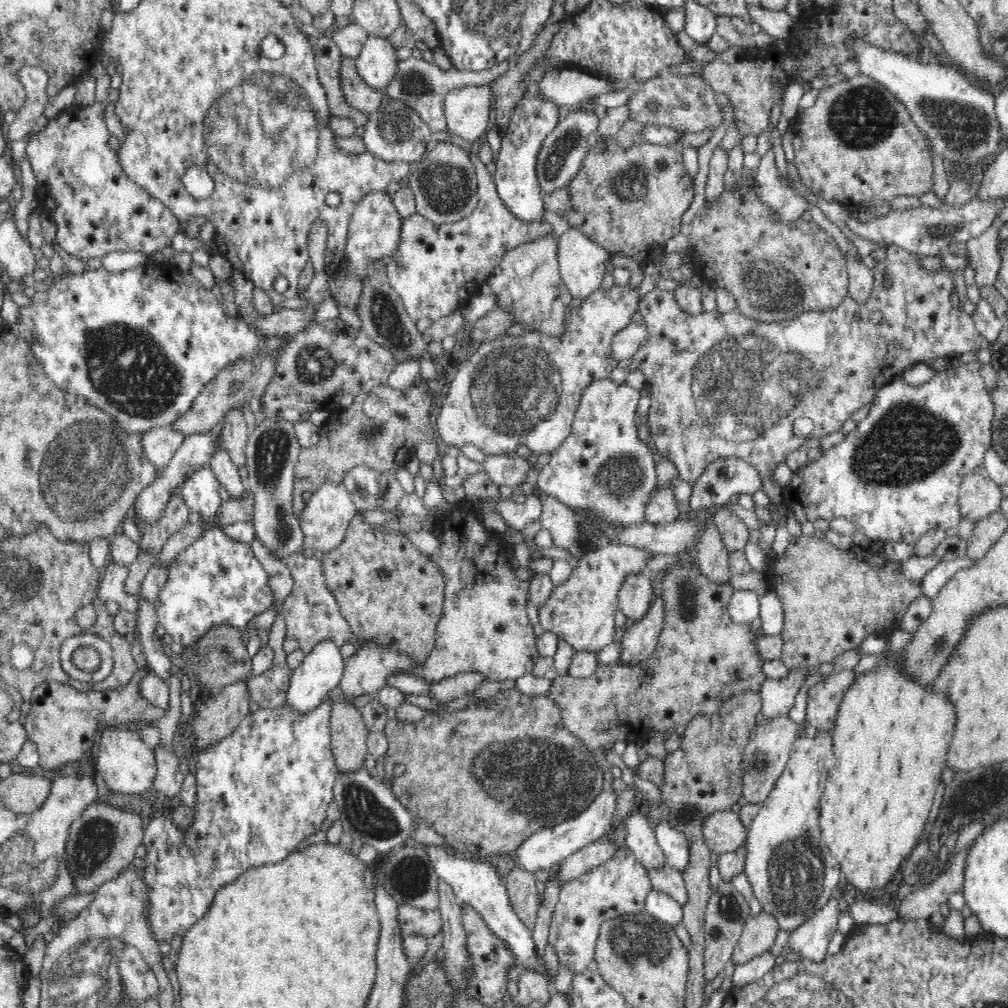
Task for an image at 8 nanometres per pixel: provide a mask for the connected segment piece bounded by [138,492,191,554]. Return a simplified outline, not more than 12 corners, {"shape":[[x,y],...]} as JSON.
{"shape":[[179,492],[156,524],[140,524],[139,550],[158,554],[186,525],[191,510]]}

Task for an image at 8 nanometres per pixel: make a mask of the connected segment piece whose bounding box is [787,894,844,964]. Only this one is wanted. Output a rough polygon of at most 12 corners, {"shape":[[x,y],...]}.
{"shape":[[837,894],[790,932],[787,947],[822,964],[844,907]]}

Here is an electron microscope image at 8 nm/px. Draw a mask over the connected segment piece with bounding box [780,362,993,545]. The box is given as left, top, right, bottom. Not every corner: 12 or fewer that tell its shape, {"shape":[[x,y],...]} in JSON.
{"shape":[[980,364],[880,388],[792,473],[794,520],[958,526],[991,448]]}

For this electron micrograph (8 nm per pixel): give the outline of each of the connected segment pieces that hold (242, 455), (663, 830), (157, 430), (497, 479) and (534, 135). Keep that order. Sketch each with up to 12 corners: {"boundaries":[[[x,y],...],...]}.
{"boundaries":[[[240,409],[226,414],[221,445],[238,470],[247,467],[250,432]],[[670,821],[654,830],[667,866],[684,876],[691,862],[688,840]],[[168,426],[144,432],[146,457],[156,468],[170,462],[185,434]],[[488,455],[485,473],[509,490],[529,471],[522,457]],[[537,91],[518,102],[493,174],[500,200],[524,224],[542,221],[535,162],[558,124]]]}

